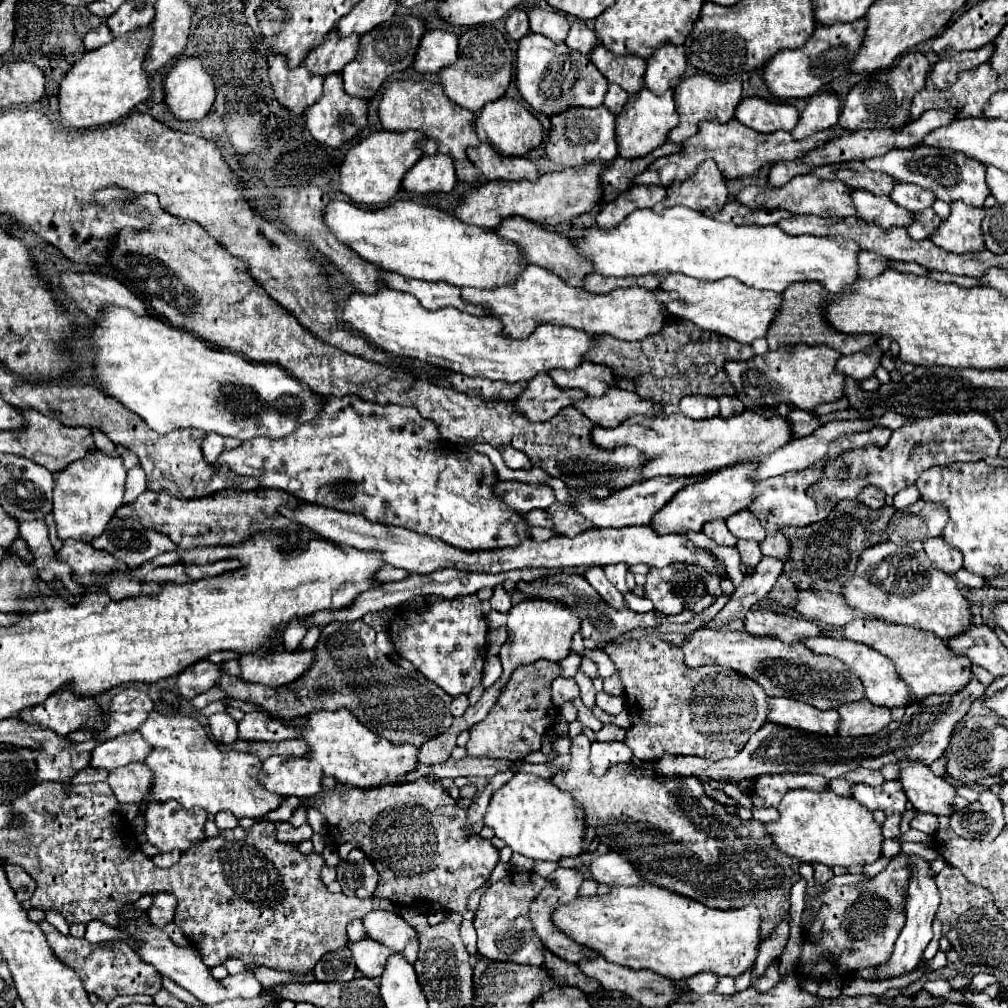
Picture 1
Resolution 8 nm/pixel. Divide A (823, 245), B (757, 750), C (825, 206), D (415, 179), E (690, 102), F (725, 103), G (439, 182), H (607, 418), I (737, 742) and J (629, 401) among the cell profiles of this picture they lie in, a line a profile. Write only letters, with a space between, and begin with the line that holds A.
A
B
C
D G
E F
H J
I

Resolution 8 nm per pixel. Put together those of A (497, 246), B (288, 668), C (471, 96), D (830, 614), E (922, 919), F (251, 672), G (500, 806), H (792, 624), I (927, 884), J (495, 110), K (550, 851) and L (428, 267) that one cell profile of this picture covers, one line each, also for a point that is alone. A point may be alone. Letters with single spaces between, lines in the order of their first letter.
A L
B F
C
D
E I
G K
H
J

